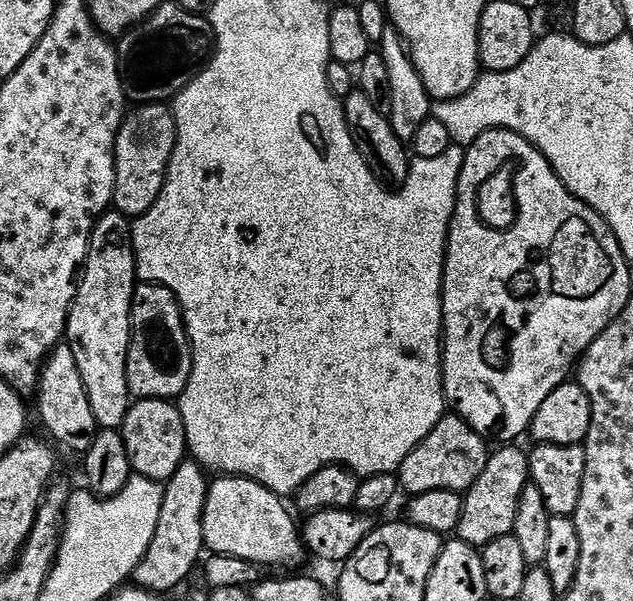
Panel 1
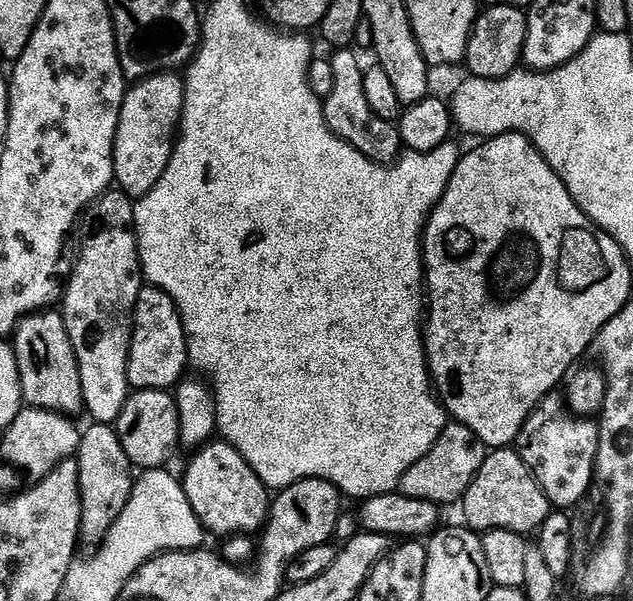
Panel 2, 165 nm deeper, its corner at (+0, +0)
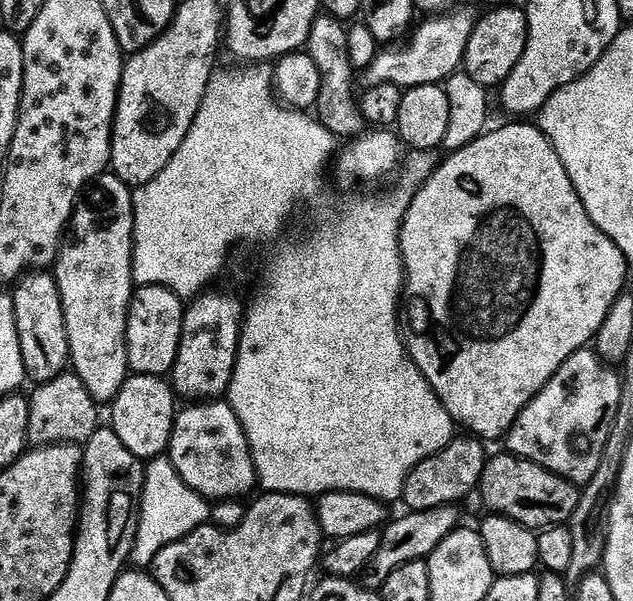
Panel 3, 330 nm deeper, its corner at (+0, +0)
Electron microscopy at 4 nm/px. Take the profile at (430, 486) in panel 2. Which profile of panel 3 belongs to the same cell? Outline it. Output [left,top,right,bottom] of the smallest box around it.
[402,438,490,512]

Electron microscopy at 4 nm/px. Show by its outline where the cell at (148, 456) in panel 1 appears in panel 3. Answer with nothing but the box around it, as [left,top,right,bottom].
[110,375,178,462]

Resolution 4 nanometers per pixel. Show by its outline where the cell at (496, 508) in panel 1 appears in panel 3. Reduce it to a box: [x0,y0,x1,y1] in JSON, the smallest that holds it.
[478,454,581,530]

